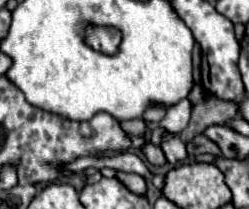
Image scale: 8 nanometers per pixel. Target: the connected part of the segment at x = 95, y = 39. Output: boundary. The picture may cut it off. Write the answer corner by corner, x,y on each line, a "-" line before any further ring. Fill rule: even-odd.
88,27
86,31
86,41
92,49
104,51
108,55
116,53
116,47
120,45
120,31
114,27

